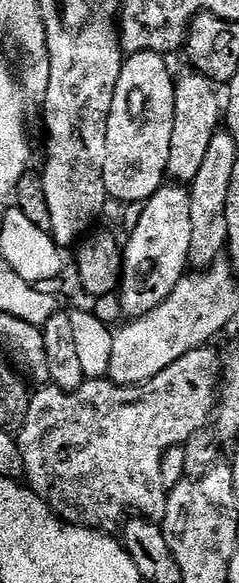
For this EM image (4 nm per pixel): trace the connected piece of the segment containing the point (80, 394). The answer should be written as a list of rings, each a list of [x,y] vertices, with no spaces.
[[[204,346],[185,354],[185,358],[177,358],[173,366],[161,370],[157,378],[144,384],[120,386],[102,378],[88,379],[75,392],[63,392],[54,386],[36,391],[25,422],[17,432],[23,476],[31,491],[37,493],[60,520],[83,528],[111,530],[124,519],[126,508],[132,508],[135,511],[132,513],[140,517],[162,521],[165,503],[165,484],[160,479],[162,458],[168,449],[186,445],[192,434],[208,427],[217,403],[220,367],[220,353],[215,353],[211,346]]]

